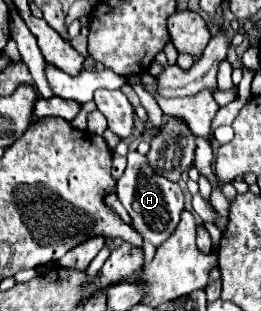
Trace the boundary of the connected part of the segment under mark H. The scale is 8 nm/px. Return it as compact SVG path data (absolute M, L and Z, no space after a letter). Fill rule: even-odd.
M136 150L128 152L128 166L122 178L118 180L116 194L118 200L124 204L124 208L128 210L128 214L132 216L132 224L136 232L142 238L150 240L154 246L160 246L176 230L180 222L180 214L184 210L184 194L178 184L166 180L164 176L158 176L150 168L150 164L146 164L146 156L138 154Z

